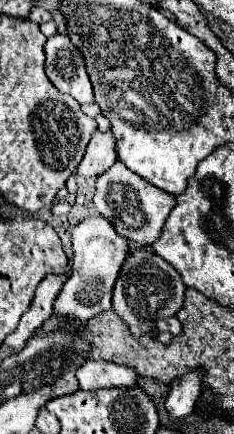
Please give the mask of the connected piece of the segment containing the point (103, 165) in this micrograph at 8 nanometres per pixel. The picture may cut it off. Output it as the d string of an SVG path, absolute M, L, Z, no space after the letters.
M99 129L93 131L91 141L87 145L85 157L77 167L77 173L83 177L97 177L103 171L107 171L107 167L111 167L117 161L115 155L115 137L111 131L101 133Z

